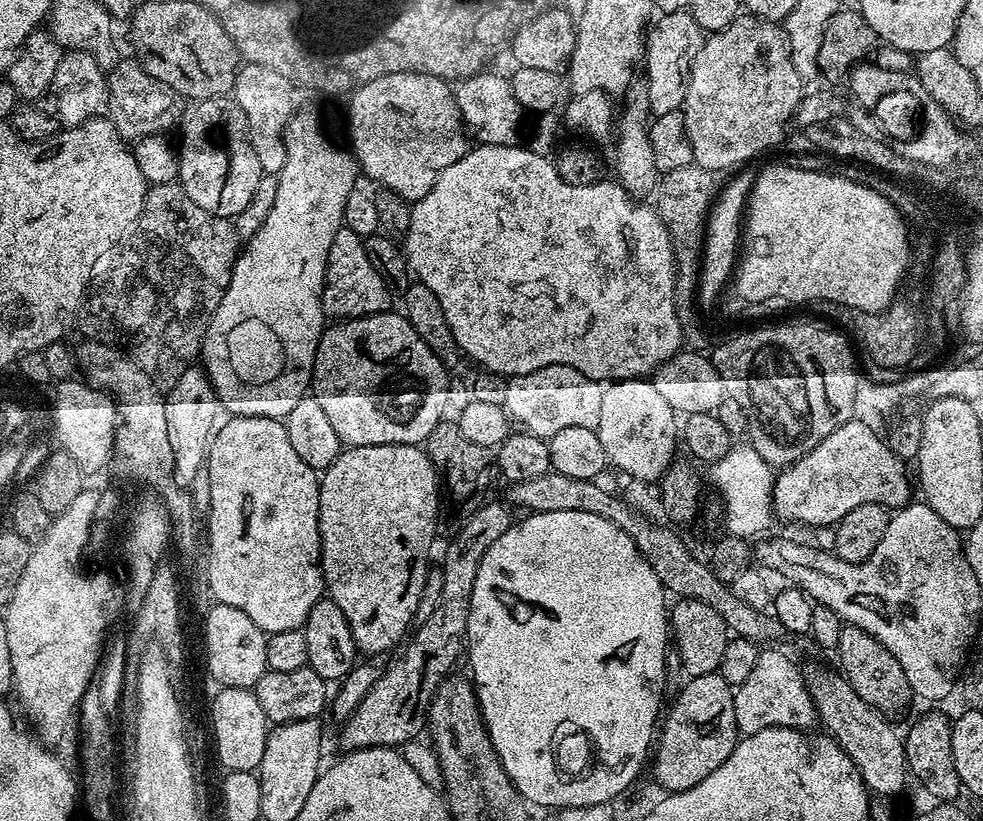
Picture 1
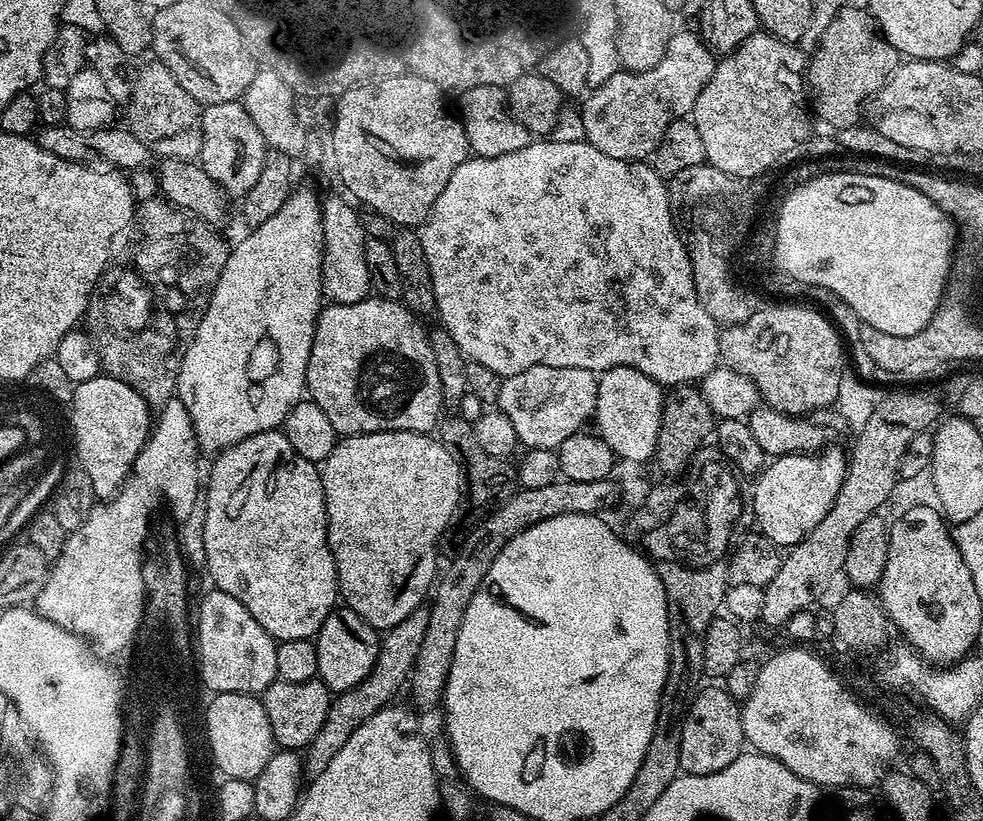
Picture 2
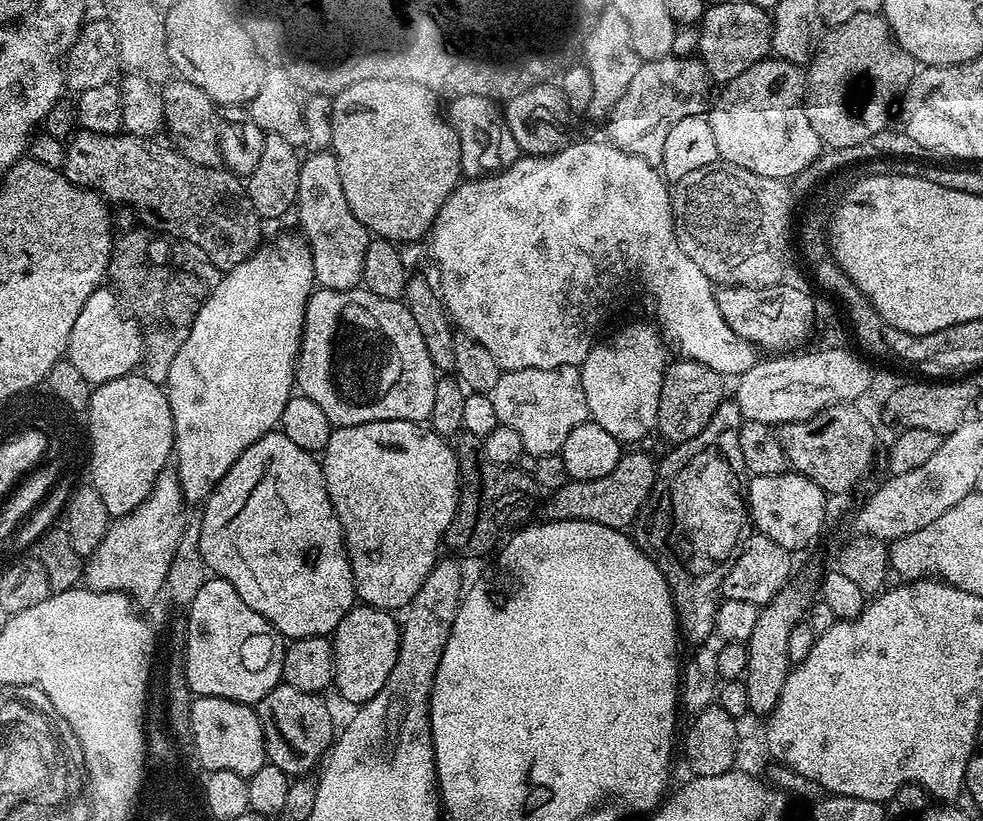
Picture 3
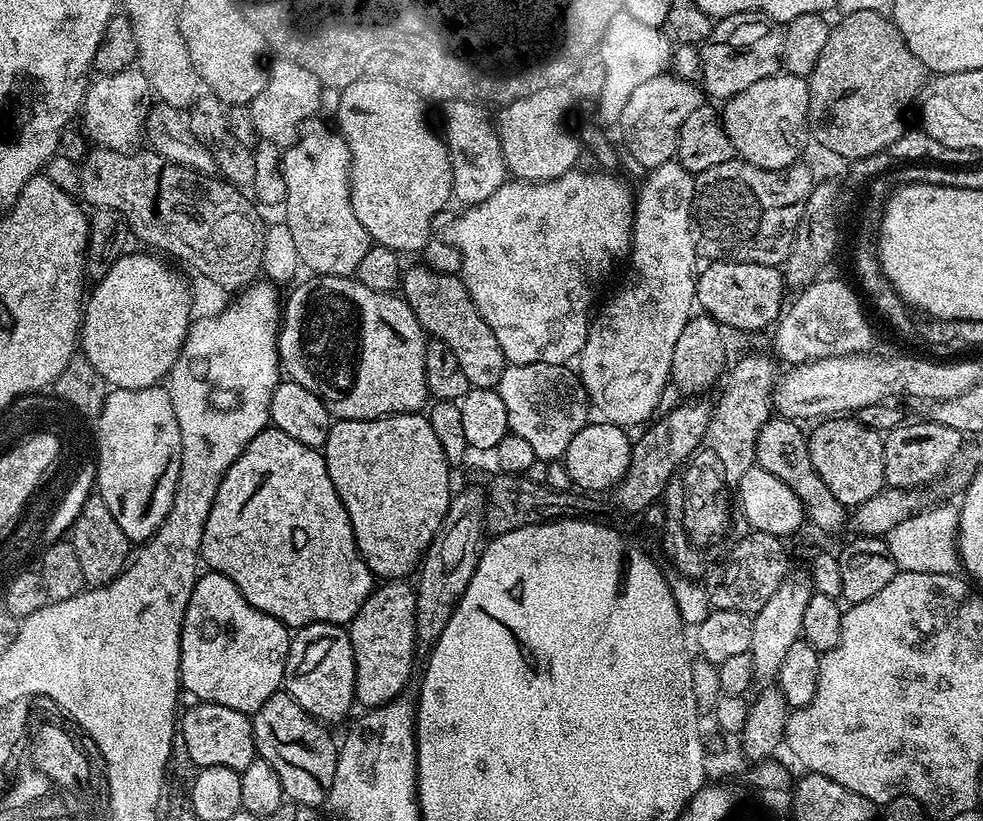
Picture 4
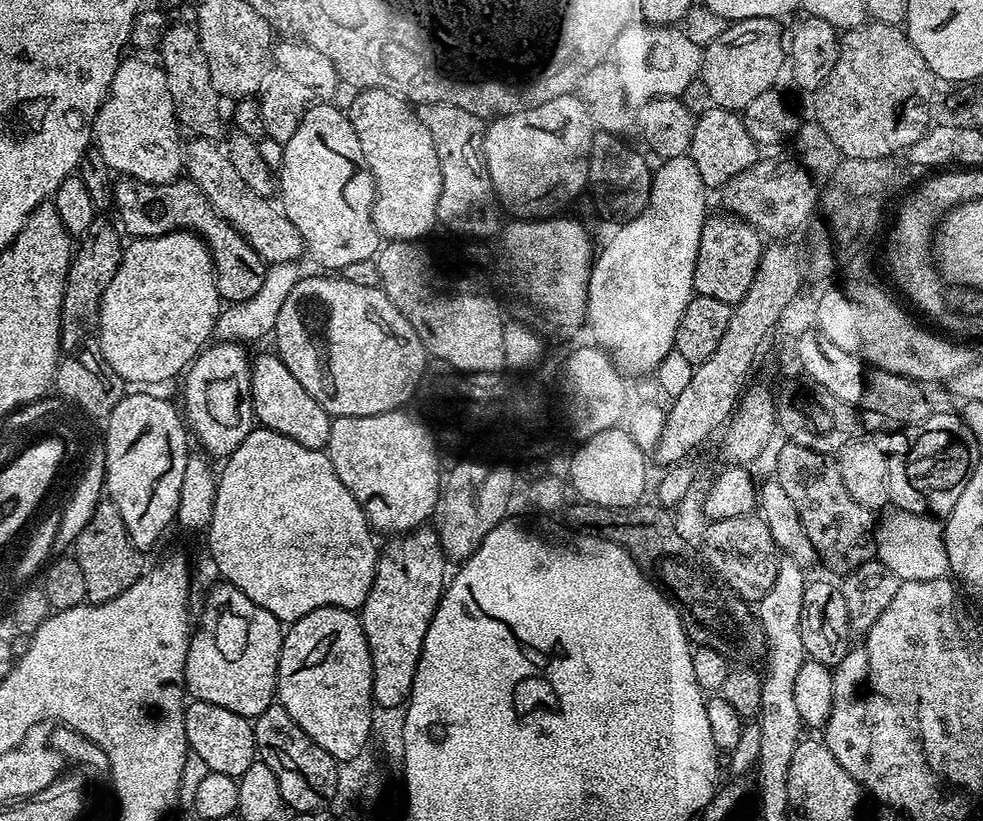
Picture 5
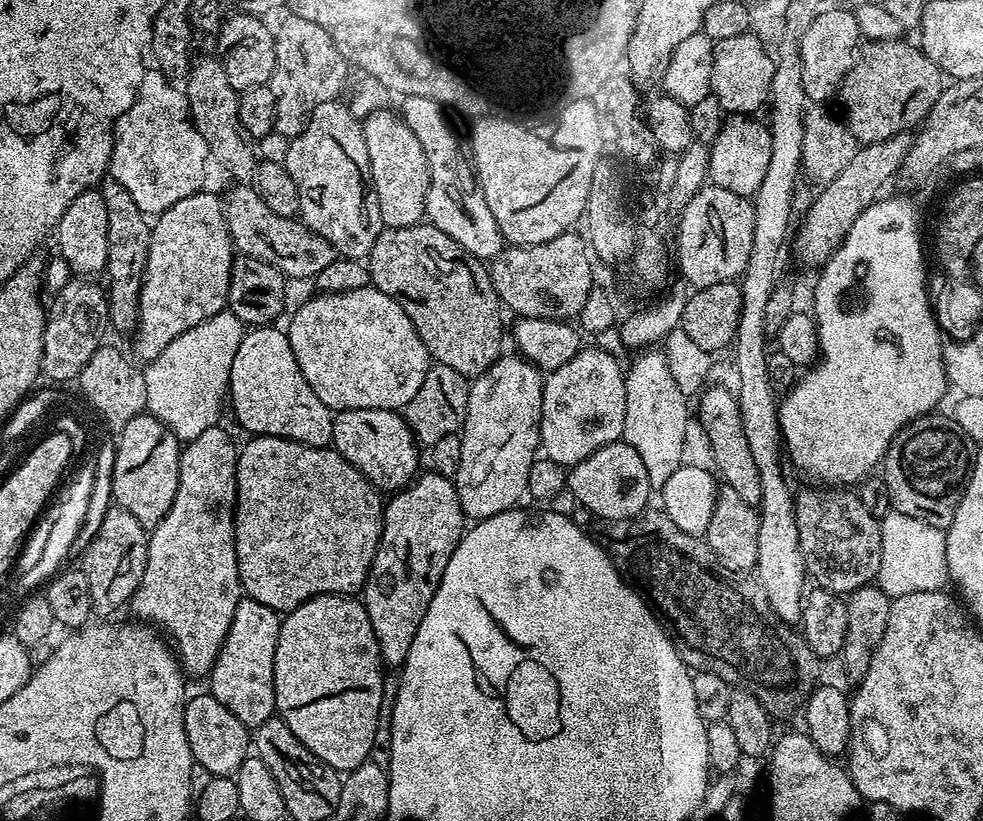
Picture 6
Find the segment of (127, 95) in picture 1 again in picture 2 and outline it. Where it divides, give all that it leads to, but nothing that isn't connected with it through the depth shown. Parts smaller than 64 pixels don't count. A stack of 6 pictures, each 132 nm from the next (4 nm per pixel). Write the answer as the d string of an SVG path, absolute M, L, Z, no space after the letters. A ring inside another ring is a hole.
M155 58L144 69L137 71L132 86L132 96L126 105L128 131L146 146L153 157L164 160L192 162L199 157L202 148L202 106L182 88L174 74L162 61Z

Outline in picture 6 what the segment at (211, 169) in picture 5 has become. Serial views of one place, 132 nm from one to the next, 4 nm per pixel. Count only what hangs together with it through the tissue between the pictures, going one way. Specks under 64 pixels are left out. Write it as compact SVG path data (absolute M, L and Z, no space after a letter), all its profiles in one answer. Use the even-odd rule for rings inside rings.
M236 186L229 196L226 196L224 217L226 226L230 230L233 249L241 257L266 262L274 266L285 277L296 280L311 281L322 269L330 266L338 258L336 249L326 242L314 230L310 230L299 219L274 214L266 202L262 202L260 193L252 186Z

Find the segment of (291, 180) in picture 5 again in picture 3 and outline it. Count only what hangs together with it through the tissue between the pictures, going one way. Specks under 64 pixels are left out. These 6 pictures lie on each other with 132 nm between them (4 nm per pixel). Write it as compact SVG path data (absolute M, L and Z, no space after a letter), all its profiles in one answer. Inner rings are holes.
M331 151L305 155L300 161L298 198L294 209L300 215L300 228L314 262L315 283L330 290L350 290L361 287L362 262L366 262L366 246L370 239L367 228L354 218L342 194L342 178L338 178L338 162Z

